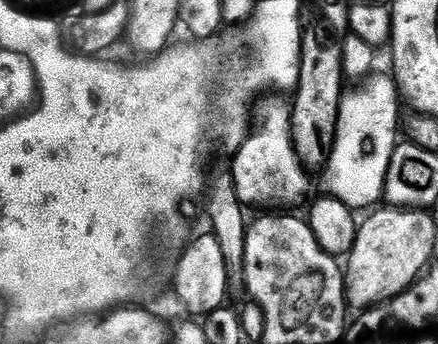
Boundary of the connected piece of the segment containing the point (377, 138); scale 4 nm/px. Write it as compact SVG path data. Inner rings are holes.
M382 74L374 82L374 106L343 104L338 113L338 131L334 133L334 144L328 150L330 159L326 162L325 193L355 212L361 212L365 206L373 207L373 202L383 197L388 164L396 145L389 134L400 126L398 98L400 102L396 82Z

